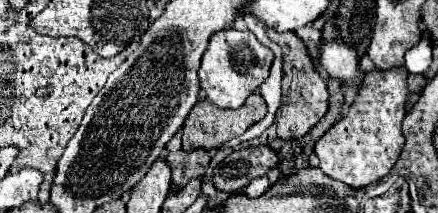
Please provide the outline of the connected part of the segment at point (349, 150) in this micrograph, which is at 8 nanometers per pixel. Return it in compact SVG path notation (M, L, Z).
M404 68L372 70L366 74L364 86L354 98L350 112L316 142L314 152L320 158L320 168L324 174L352 188L374 184L390 174L404 146L404 136L400 130L408 96L404 74L408 74Z

